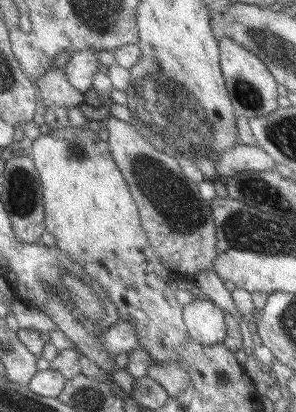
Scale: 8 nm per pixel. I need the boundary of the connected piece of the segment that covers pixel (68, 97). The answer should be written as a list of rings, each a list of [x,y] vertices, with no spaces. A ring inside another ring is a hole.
[[[52,64],[34,83],[38,87],[45,110],[47,106],[77,107],[83,103],[83,93],[73,89],[65,79],[63,69],[52,68]]]

